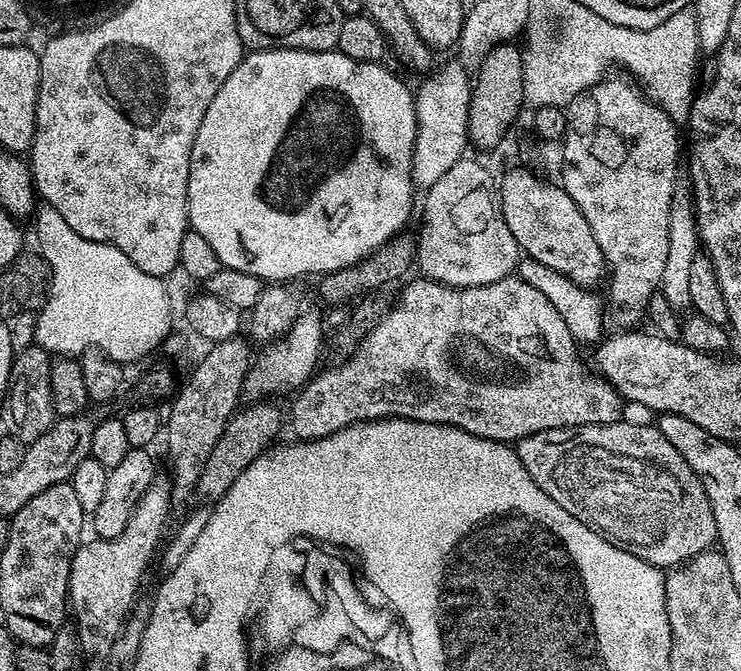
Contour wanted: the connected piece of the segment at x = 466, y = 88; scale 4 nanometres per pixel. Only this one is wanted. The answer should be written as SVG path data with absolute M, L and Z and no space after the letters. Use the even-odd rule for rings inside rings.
M448 64L444 69L433 71L428 80L414 92L416 102L416 141L412 155L412 183L417 189L427 190L438 182L442 174L446 174L455 163L465 155L464 147L469 147L467 132L467 114L470 110L473 81L468 72L460 64Z

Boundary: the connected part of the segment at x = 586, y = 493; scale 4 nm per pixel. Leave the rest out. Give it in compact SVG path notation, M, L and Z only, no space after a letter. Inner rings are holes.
M621 422L542 430L538 434L530 434L526 438L515 441L514 447L522 466L526 466L526 474L530 474L530 478L534 478L534 482L538 482L538 486L542 486L542 490L546 490L546 494L550 494L550 498L554 498L554 502L558 502L558 506L562 506L562 510L566 510L566 514L574 514L574 518L578 518L578 522L582 522L588 528L593 528L599 536L606 538L606 542L642 558L655 568L671 570L688 560L693 560L698 553L709 551L717 543L714 510L710 510L710 498L706 498L706 490L702 486L698 474L694 474L694 470L690 470L690 466L686 466L686 458L682 458L682 454L678 454L678 450L674 450L674 446L670 446L670 442L666 442L659 427L652 425L651 428L648 424Z

